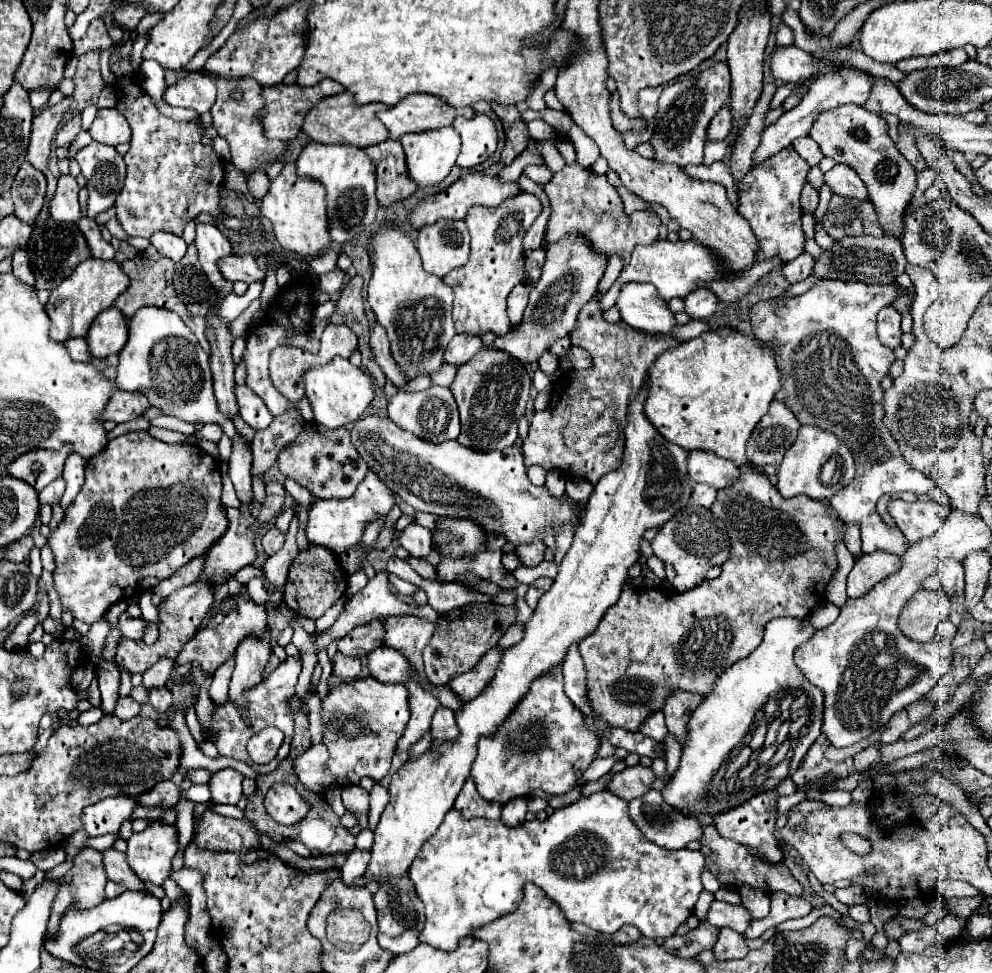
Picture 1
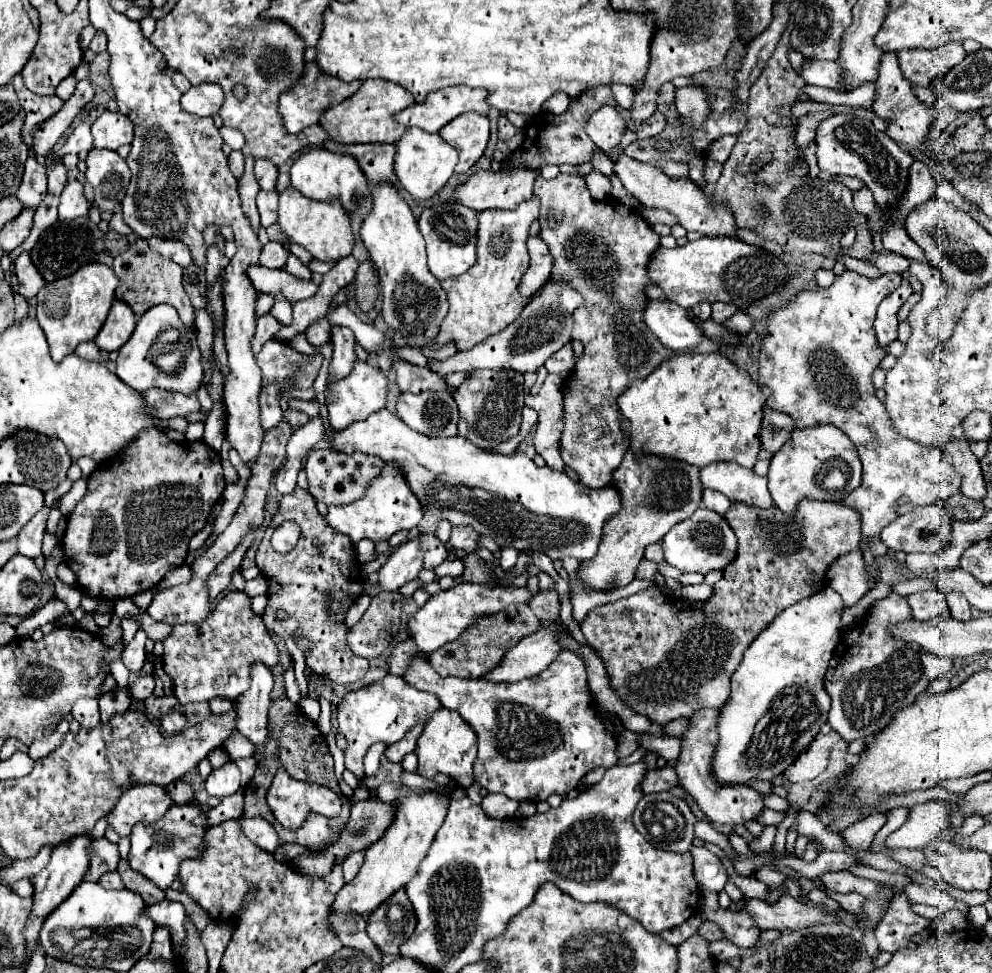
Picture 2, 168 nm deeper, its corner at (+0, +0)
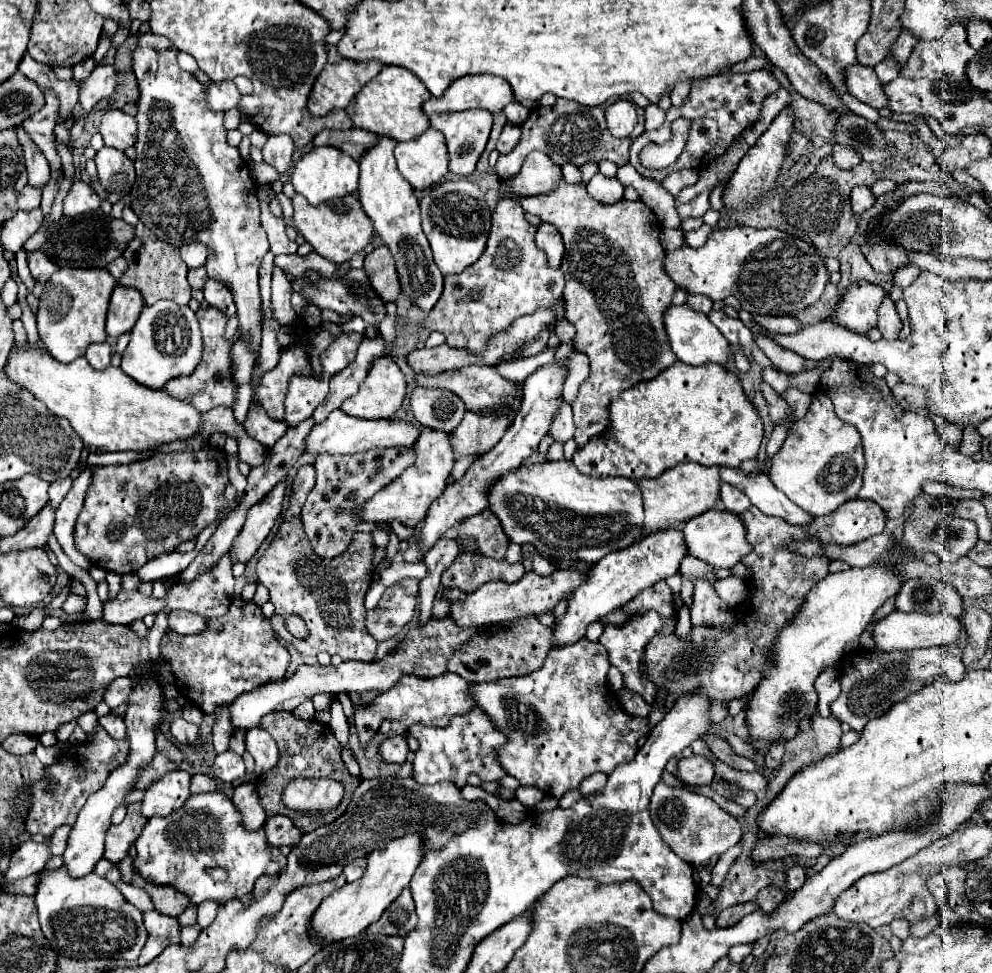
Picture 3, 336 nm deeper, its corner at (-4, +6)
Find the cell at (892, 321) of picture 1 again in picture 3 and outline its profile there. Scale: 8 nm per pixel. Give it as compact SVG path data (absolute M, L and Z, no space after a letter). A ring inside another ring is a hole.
M884 297L880 309L878 309L878 329L884 339L898 339L898 333L902 329L902 321L896 315L894 301L890 297Z

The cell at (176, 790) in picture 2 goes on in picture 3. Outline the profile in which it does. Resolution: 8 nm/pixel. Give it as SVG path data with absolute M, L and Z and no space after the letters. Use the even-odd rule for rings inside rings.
M194 775L190 781L190 793L210 793L218 789L218 781L208 775Z

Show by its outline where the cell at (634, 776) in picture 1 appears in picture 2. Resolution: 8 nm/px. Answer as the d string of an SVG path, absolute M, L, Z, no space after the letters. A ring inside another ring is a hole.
M662 767L662 769L648 771L644 777L644 791L646 793L670 791L676 785L678 785L678 775L676 775L674 767Z

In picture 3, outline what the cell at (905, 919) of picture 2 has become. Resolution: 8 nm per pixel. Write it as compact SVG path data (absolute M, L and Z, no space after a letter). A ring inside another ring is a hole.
M894 919L890 923L890 929L892 929L894 937L898 937L900 941L904 941L910 935L910 921L906 921L906 919Z

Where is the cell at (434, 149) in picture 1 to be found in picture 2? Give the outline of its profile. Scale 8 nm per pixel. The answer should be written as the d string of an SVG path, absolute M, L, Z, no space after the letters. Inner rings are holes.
M410 127L396 143L394 173L398 177L400 187L406 189L416 199L430 199L432 195L436 195L452 177L456 163L458 163L458 151L452 145L440 139L440 135L426 133L418 127Z

